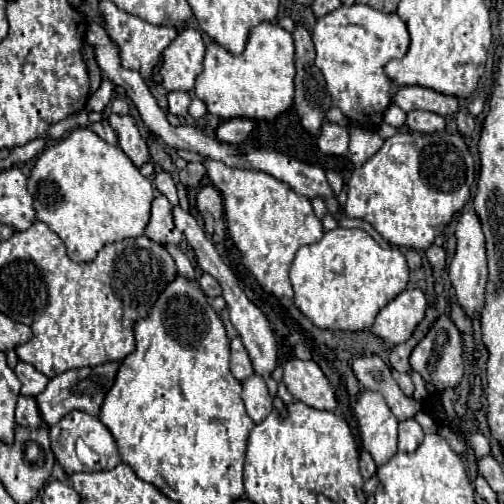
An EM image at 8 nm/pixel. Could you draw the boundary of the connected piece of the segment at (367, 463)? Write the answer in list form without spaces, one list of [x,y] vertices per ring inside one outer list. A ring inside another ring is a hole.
[[[362,451],[362,453],[360,453],[360,473],[362,473],[364,481],[368,481],[370,477],[374,477],[374,473],[376,473],[376,463],[374,463],[374,459],[370,457],[368,451]]]

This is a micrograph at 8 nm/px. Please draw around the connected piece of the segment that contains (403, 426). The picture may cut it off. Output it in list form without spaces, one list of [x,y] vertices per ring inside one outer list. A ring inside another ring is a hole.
[[[414,417],[398,423],[398,449],[404,453],[412,453],[422,443],[422,427]]]

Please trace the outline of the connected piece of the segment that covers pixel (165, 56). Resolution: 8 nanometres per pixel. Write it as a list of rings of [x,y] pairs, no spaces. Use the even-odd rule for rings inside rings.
[[[182,29],[162,53],[162,79],[168,91],[190,91],[202,71],[204,43],[196,29]]]

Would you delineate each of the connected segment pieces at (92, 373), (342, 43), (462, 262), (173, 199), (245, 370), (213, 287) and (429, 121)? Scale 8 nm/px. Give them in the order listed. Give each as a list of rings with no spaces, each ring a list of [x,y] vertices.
[[[104,363],[104,365],[98,365],[98,367],[70,369],[62,375],[56,375],[54,379],[50,379],[46,389],[40,395],[36,395],[36,403],[38,403],[38,411],[40,411],[42,421],[46,425],[56,425],[66,413],[70,413],[74,409],[98,415],[100,405],[102,405],[108,389],[114,383],[116,371],[118,371],[118,363]]]
[[[342,5],[340,9],[316,21],[312,41],[316,47],[316,67],[322,71],[326,79],[332,105],[338,107],[352,125],[360,125],[362,129],[368,129],[368,131],[378,131],[382,125],[384,111],[392,103],[392,95],[390,95],[392,79],[386,75],[384,67],[390,59],[406,55],[410,45],[406,23],[396,13],[380,13],[368,5]]]
[[[474,211],[470,213],[462,213],[458,225],[456,225],[456,253],[448,265],[448,275],[452,281],[452,287],[456,291],[458,303],[462,305],[462,309],[466,311],[468,317],[472,317],[474,313],[478,313],[484,305],[484,285],[486,285],[486,239],[482,233],[482,223],[478,219],[478,215]]]
[[[156,171],[156,173],[154,173],[154,185],[156,185],[156,189],[158,189],[162,195],[168,197],[168,201],[170,201],[172,205],[178,203],[176,183],[174,183],[174,179],[172,179],[170,173],[166,173],[166,171]]]
[[[234,337],[230,341],[230,349],[232,349],[232,355],[230,355],[230,371],[232,371],[232,375],[238,381],[244,381],[246,377],[250,377],[254,373],[254,367],[252,367],[252,361],[248,357],[248,351],[242,345],[240,337]]]
[[[202,273],[202,277],[200,277],[200,287],[202,287],[202,291],[204,291],[206,297],[218,297],[218,295],[222,295],[222,287],[220,287],[218,281],[216,281],[212,275],[208,275],[208,273]]]
[[[410,111],[406,125],[418,133],[436,133],[444,129],[444,117],[430,111]]]

